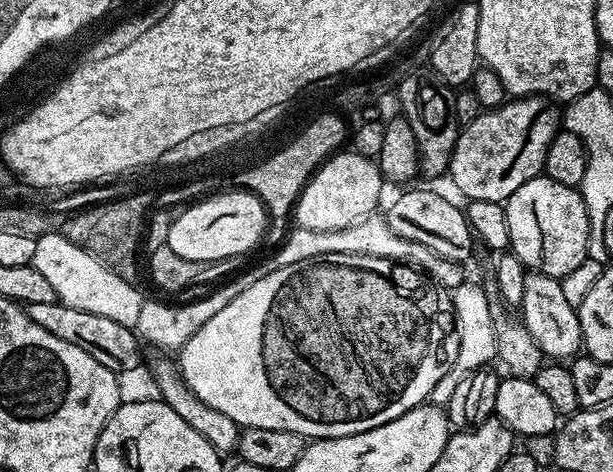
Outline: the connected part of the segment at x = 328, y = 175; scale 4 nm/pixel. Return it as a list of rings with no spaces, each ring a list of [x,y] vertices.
[[[343,149],[331,156],[312,175],[293,208],[294,222],[305,229],[328,231],[345,229],[376,214],[375,206],[383,195],[385,180],[374,158],[357,154],[354,149]]]

